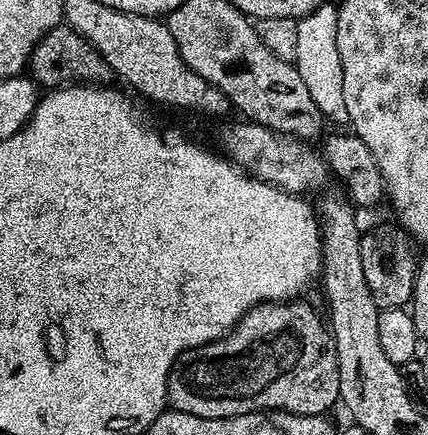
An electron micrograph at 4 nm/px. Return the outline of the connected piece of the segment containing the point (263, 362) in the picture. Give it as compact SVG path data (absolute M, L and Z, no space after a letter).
M291 300L286 304L260 304L252 306L239 322L234 330L226 335L225 340L207 342L204 346L192 346L180 354L173 368L169 372L167 381L167 401L170 409L189 412L193 416L205 416L206 418L232 418L238 414L248 414L254 410L287 410L291 414L321 414L326 415L331 405L339 402L339 365L335 355L335 344L329 333L328 327L319 319L319 314L304 300Z

